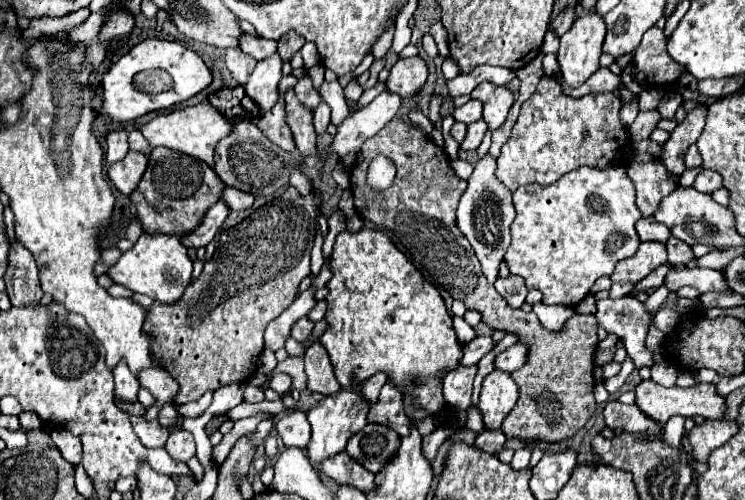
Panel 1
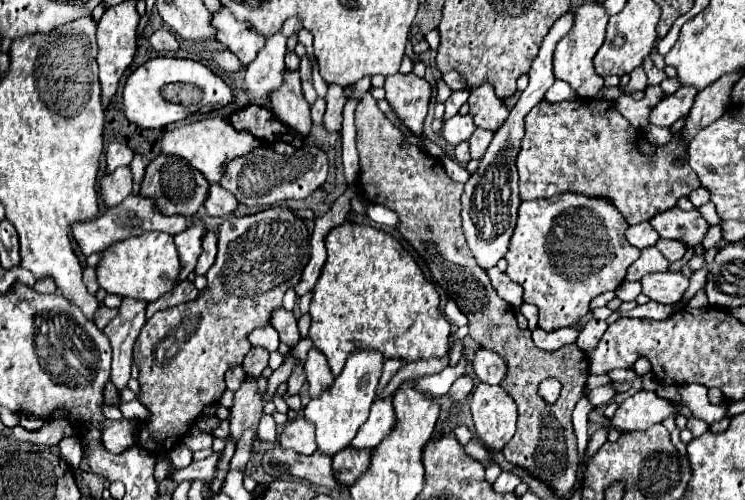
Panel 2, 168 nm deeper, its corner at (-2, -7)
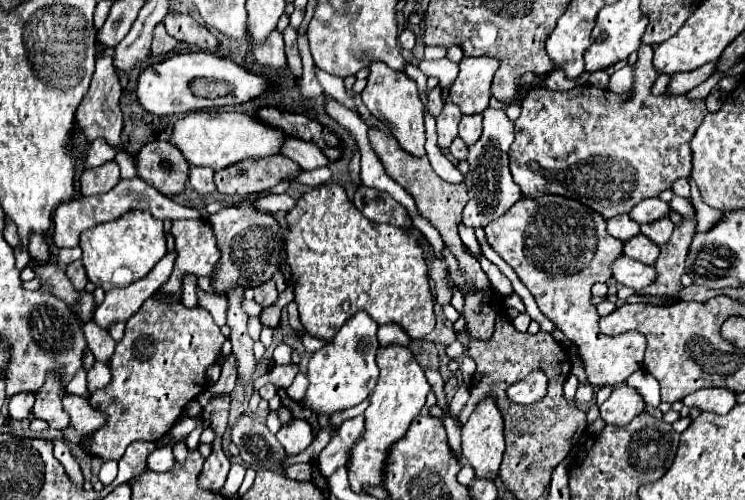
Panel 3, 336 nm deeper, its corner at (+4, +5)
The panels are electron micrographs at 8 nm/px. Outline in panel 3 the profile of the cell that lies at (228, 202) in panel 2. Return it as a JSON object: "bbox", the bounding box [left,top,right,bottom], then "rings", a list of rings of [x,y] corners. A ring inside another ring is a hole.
{"bbox":[189,168,215,194],"rings":[[[189,168],[189,184],[195,188],[199,194],[211,194],[215,192],[215,182],[213,182],[213,170],[211,168]]]}

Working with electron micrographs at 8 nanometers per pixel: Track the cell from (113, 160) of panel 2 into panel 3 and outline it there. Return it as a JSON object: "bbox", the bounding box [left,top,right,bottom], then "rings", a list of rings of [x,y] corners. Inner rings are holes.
{"bbox":[83,140,117,168],"rings":[[[93,140],[85,152],[83,164],[85,164],[85,168],[95,168],[95,166],[101,166],[101,164],[113,160],[115,154],[117,154],[117,150],[107,146],[103,140]]]}

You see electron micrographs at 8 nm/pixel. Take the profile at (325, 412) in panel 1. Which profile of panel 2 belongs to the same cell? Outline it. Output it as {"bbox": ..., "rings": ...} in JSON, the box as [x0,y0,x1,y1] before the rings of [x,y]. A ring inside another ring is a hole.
{"bbox":[303,352,383,456],"rings":[[[353,352],[341,372],[341,376],[335,378],[333,388],[325,390],[319,398],[311,400],[303,414],[309,422],[317,426],[317,446],[319,452],[327,456],[335,456],[339,450],[347,448],[351,440],[355,438],[357,430],[363,426],[363,422],[369,416],[369,408],[375,400],[375,388],[381,378],[383,368],[383,356],[379,352]]]}

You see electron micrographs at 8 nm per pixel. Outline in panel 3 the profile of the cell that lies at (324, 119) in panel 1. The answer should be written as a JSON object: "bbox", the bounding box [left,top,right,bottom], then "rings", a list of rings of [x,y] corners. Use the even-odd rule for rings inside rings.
{"bbox":[297,34,323,98],"rings":[[[301,34],[301,36],[297,38],[297,44],[299,44],[299,54],[301,54],[301,60],[303,60],[301,94],[303,94],[303,98],[315,98],[315,96],[321,96],[321,94],[323,94],[323,88],[319,86],[317,76],[315,76],[315,64],[313,64],[311,52],[309,52],[307,36],[305,36],[305,34]]]}

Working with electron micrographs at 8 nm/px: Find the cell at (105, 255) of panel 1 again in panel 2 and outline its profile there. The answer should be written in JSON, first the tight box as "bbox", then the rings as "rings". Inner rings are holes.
{"bbox":[83,266,99,294],"rings":[[[85,266],[85,272],[83,272],[83,280],[85,280],[85,286],[91,294],[95,294],[95,290],[99,290],[99,284],[97,284],[97,276],[95,276],[95,270],[97,268],[91,268],[91,266]]]}

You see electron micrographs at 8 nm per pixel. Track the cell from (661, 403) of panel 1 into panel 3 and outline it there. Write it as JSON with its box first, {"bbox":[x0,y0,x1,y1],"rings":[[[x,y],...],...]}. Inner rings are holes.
{"bbox":[599,384,643,424],"rings":[[[619,384],[613,388],[611,396],[599,406],[599,412],[607,424],[629,424],[639,412],[643,412],[643,398],[635,388]]]}

